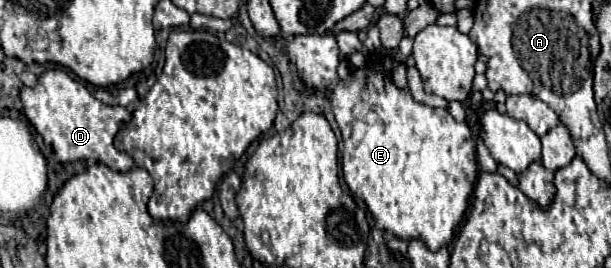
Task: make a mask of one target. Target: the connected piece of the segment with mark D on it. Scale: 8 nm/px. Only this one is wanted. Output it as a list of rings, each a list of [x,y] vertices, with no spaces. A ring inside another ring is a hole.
[[[64,69],[46,71],[34,87],[22,89],[20,99],[24,105],[24,115],[42,135],[44,143],[52,147],[60,163],[94,159],[108,165],[112,171],[128,171],[134,165],[128,153],[118,151],[112,145],[114,135],[120,131],[120,127],[132,119],[128,109],[112,107],[94,99],[90,91]]]

